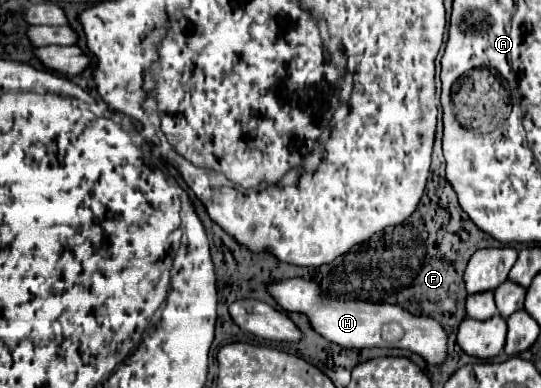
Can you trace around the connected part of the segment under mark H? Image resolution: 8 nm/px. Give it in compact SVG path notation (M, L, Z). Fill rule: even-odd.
M292 278L268 286L270 294L286 312L302 312L308 316L312 328L326 340L344 348L402 348L420 354L430 364L440 364L446 358L446 332L426 316L412 316L394 304L374 304L364 300L336 300L322 298L322 290L312 280Z

